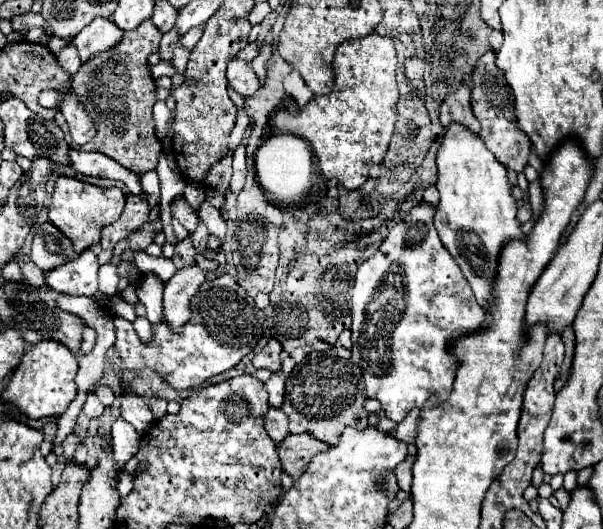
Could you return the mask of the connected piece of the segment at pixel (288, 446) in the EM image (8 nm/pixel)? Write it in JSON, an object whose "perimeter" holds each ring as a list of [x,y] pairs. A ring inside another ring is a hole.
{"perimeter":[[[288,434],[282,442],[278,442],[278,456],[282,462],[282,470],[290,474],[294,480],[304,472],[308,460],[316,454],[322,452],[324,448],[330,448],[326,442],[316,440],[310,434]]]}

